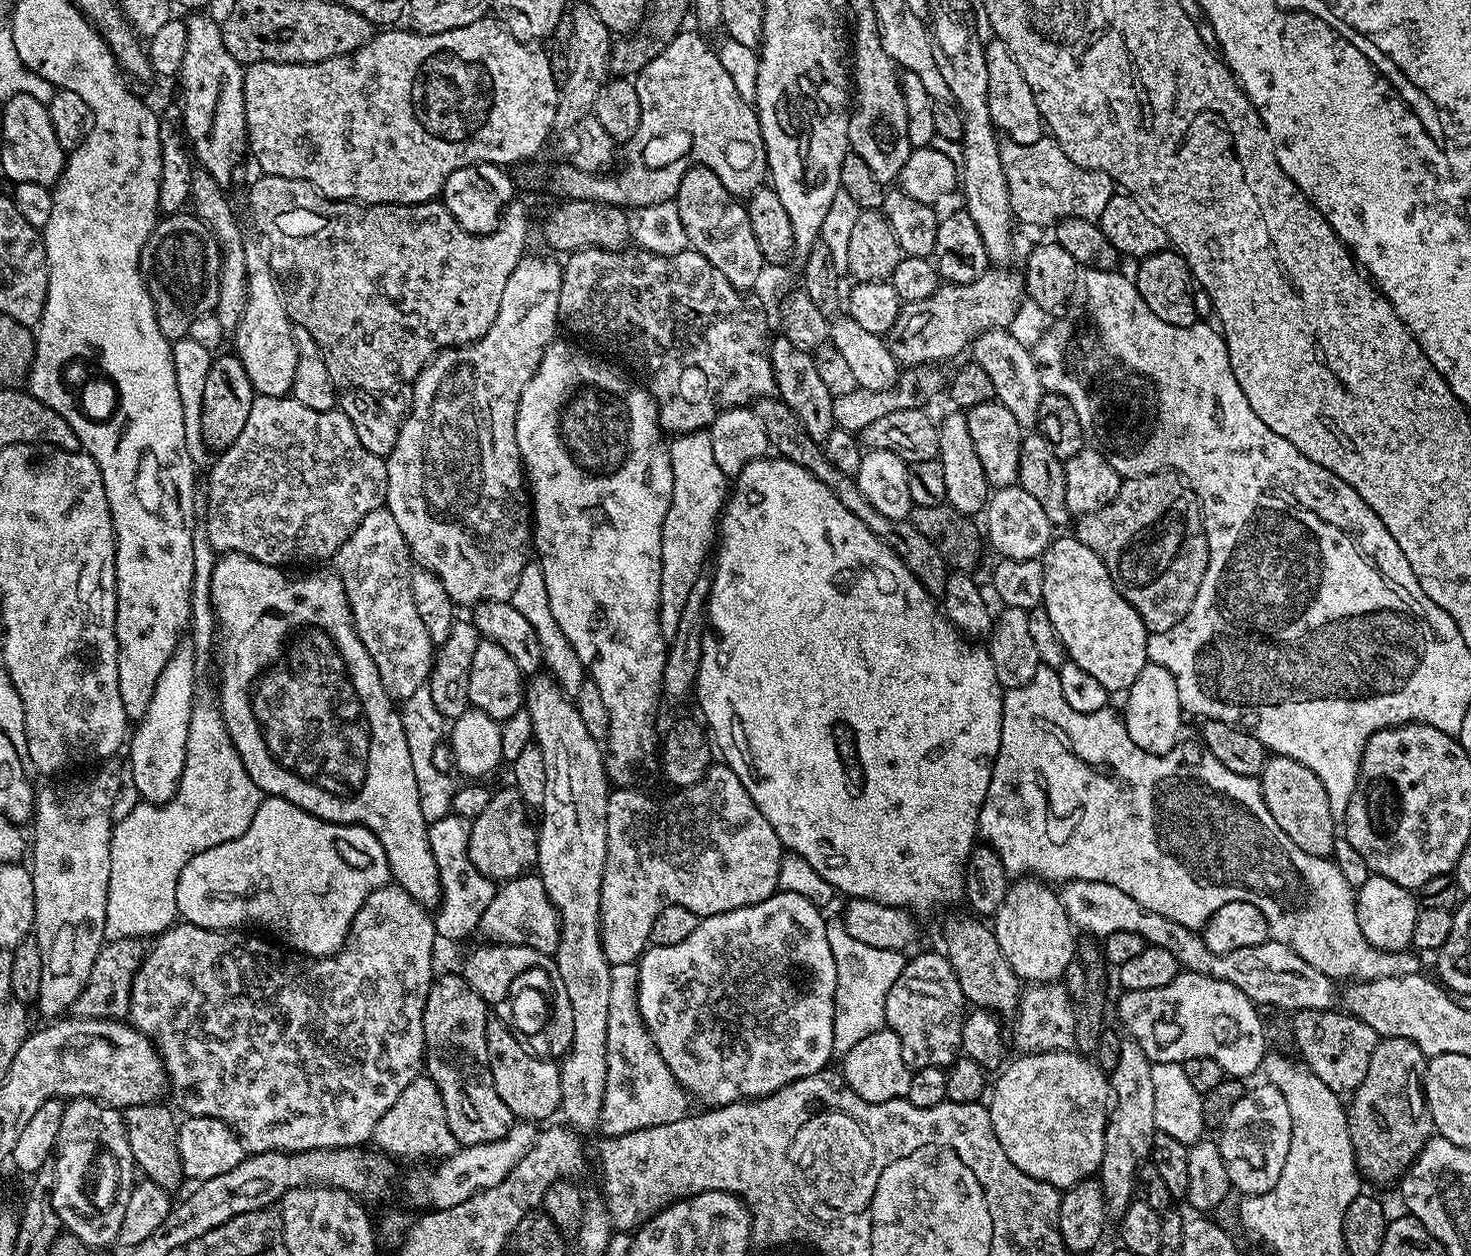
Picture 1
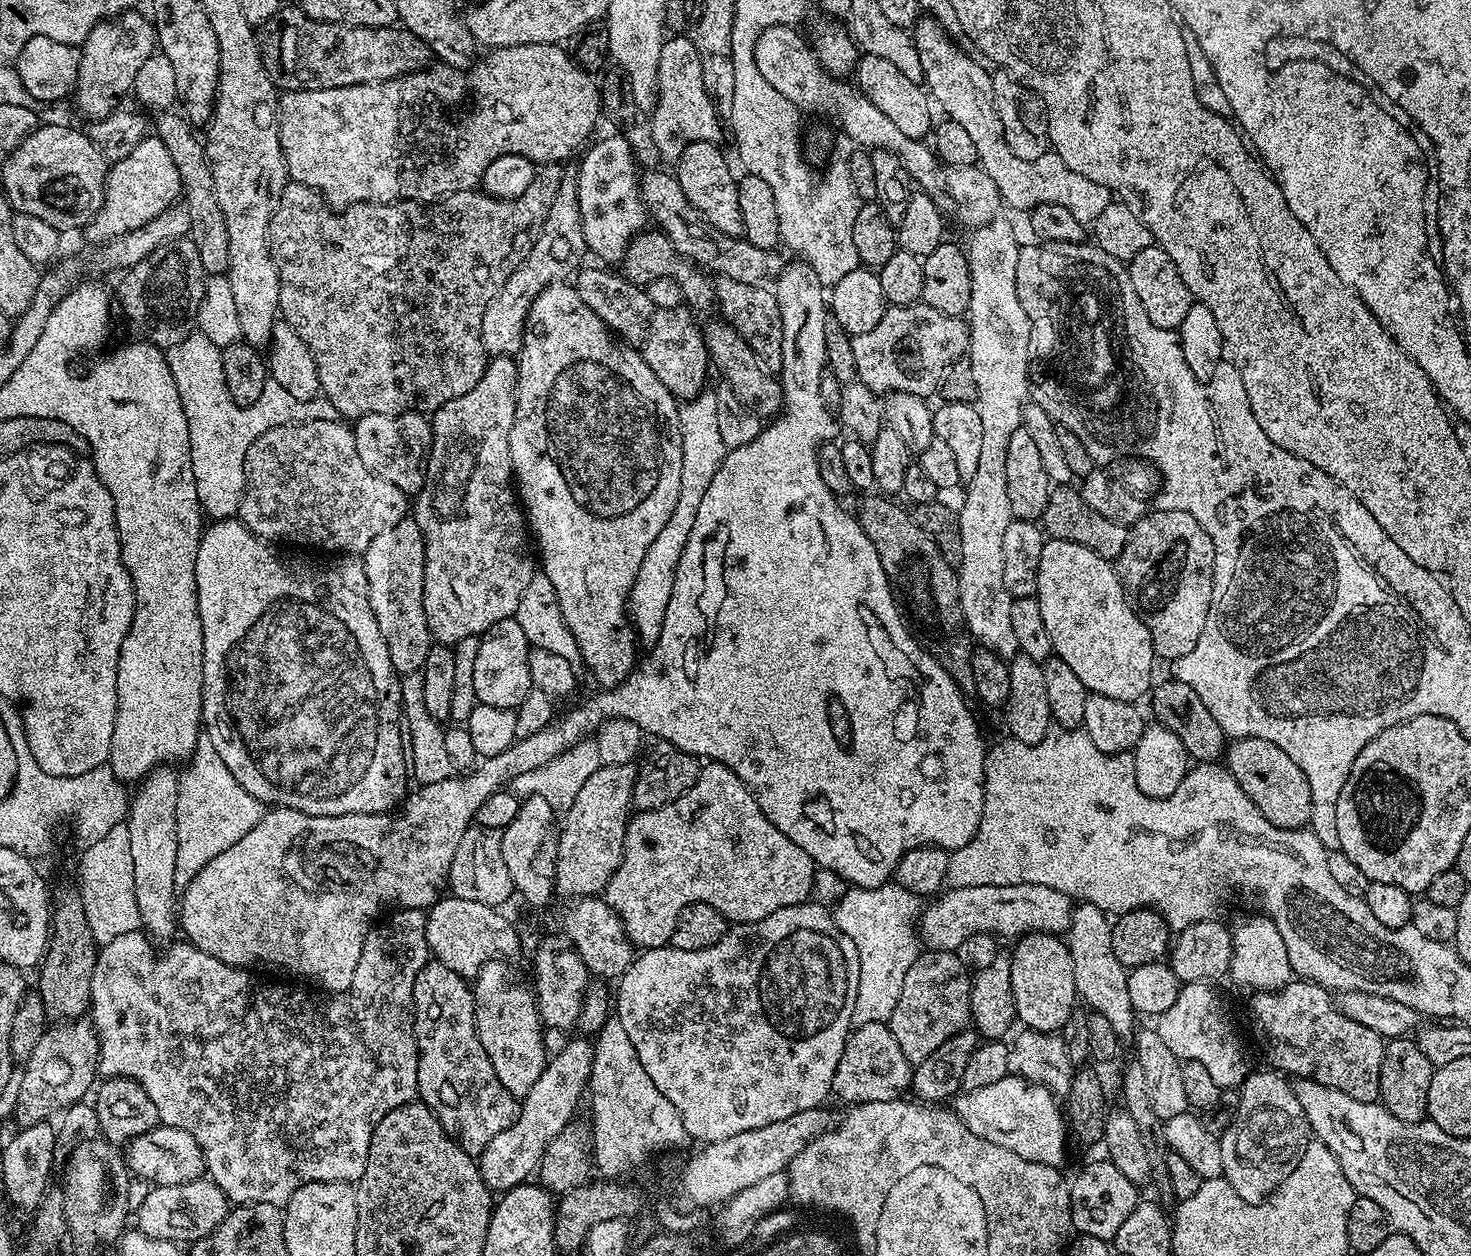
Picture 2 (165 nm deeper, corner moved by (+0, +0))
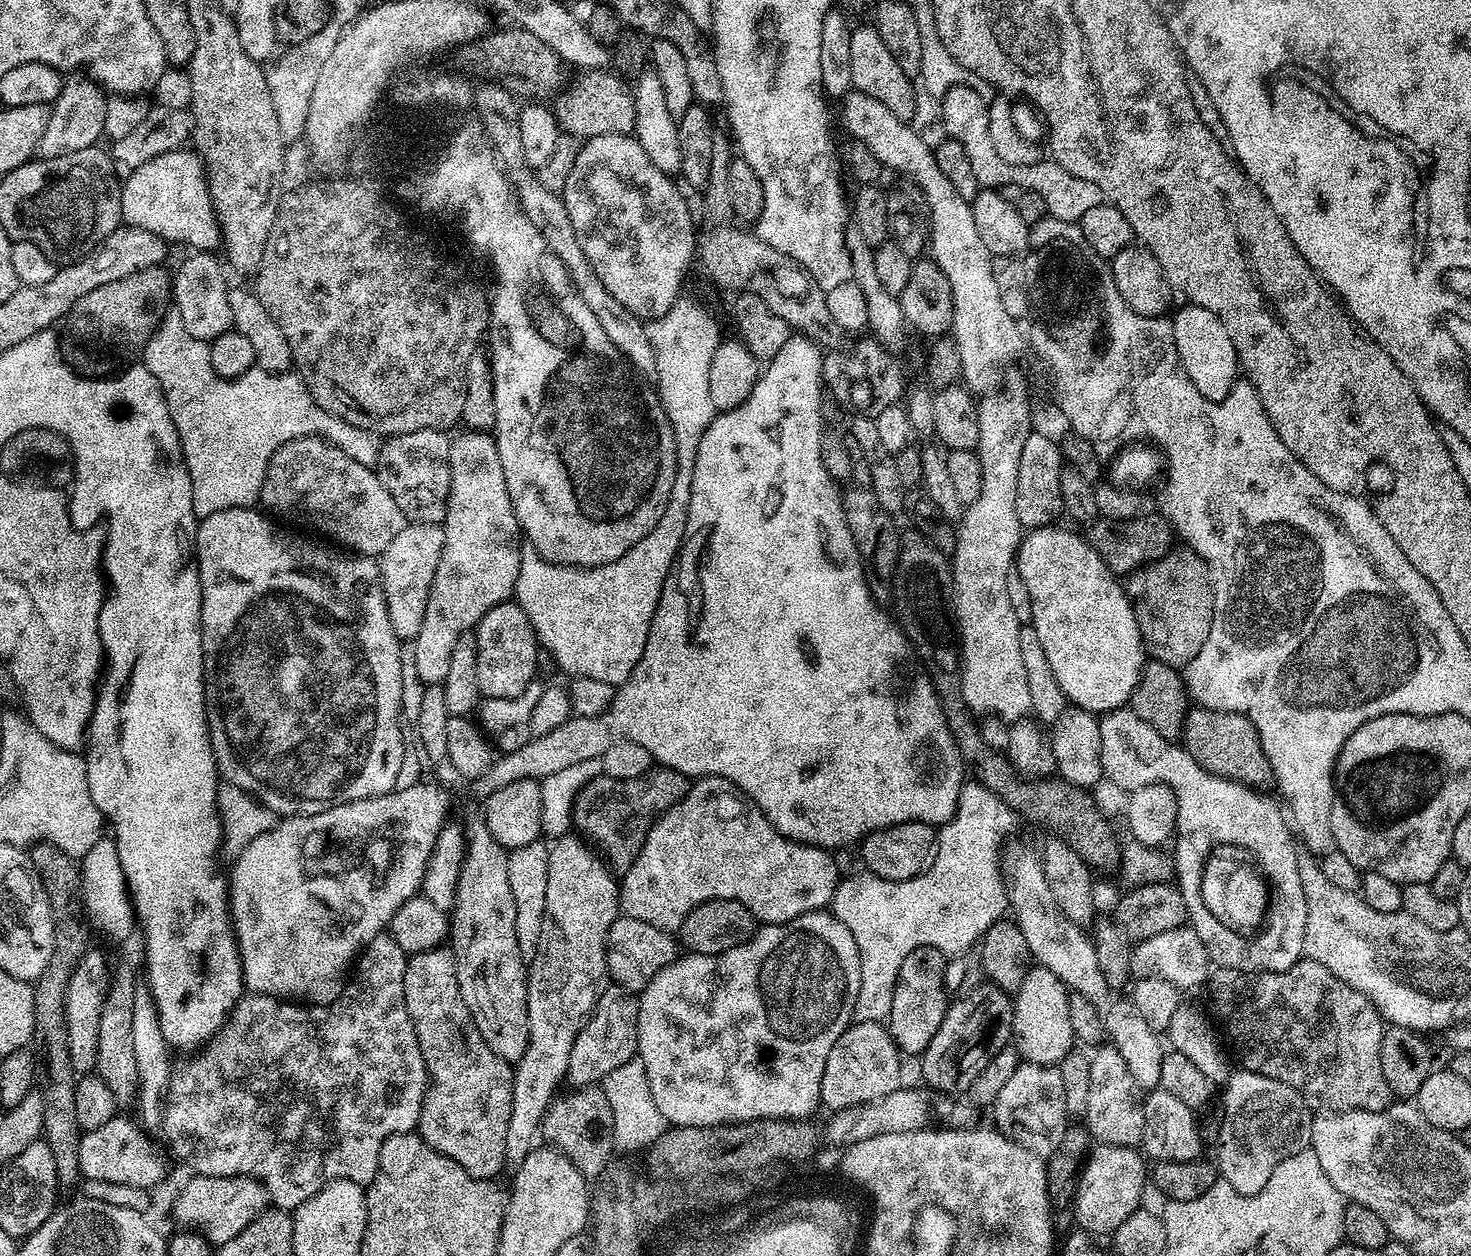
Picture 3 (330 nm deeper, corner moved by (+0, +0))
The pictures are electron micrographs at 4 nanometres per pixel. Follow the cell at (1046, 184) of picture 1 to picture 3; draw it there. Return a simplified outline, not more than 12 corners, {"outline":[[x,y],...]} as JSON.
{"outline":[[968,84],[940,100],[988,190],[1042,194],[1048,215],[1075,224],[1104,196],[1051,158],[1010,166],[990,139],[989,101]]}

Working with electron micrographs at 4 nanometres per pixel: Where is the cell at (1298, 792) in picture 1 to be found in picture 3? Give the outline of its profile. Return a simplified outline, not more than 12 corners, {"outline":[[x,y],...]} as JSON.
{"outline":[[1189,707],[1182,747],[1249,788],[1273,779],[1242,714]]}

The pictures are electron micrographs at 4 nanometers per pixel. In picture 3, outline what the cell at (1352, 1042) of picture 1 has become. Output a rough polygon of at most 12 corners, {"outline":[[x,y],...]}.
{"outline":[[1300,958],[1217,967],[1211,1015],[1247,1071],[1320,1114],[1393,1103],[1386,1022]]}

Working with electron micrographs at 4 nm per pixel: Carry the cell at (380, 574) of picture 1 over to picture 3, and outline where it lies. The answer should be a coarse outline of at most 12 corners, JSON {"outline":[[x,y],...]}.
{"outline":[[405,523],[378,557],[399,641],[422,630],[438,524]]}

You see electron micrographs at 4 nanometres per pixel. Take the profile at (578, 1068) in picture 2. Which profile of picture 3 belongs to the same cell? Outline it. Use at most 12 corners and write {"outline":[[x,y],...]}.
{"outline":[[609,983],[570,1050],[572,1088],[633,1060],[637,993]]}

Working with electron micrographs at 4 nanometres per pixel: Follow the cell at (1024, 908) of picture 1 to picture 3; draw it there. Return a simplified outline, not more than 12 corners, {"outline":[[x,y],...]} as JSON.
{"outline":[[1029,967],[1012,1001],[1012,1040],[1027,1063],[1073,1051],[1069,991]]}

